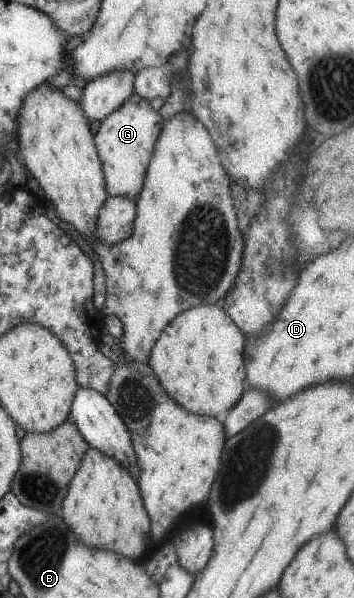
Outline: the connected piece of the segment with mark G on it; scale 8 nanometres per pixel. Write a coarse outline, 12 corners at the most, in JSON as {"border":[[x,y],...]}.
{"border":[[133,93],[93,142],[108,197],[135,199],[163,119]]}

